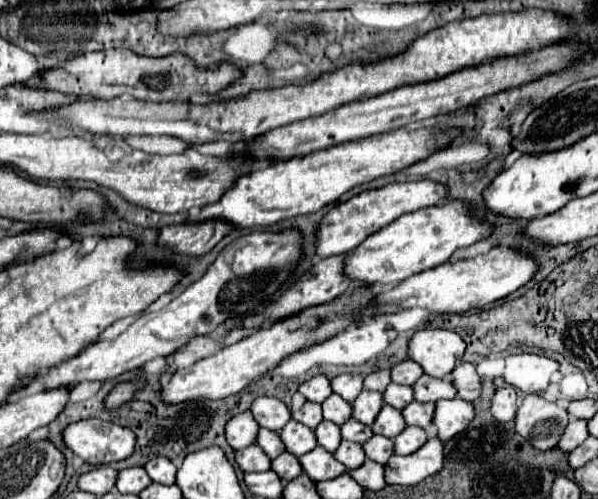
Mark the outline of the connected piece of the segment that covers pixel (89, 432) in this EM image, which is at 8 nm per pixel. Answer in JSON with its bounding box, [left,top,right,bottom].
[62,419,134,465]

